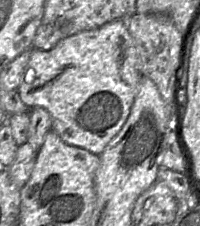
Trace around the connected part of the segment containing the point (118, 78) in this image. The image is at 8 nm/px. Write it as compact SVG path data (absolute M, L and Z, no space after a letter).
M118 19L91 30L81 31L59 41L51 50L32 47L31 55L17 89L30 109L43 108L52 118L52 129L67 144L97 156L121 130L130 114L142 75L135 68L136 51L127 19Z

